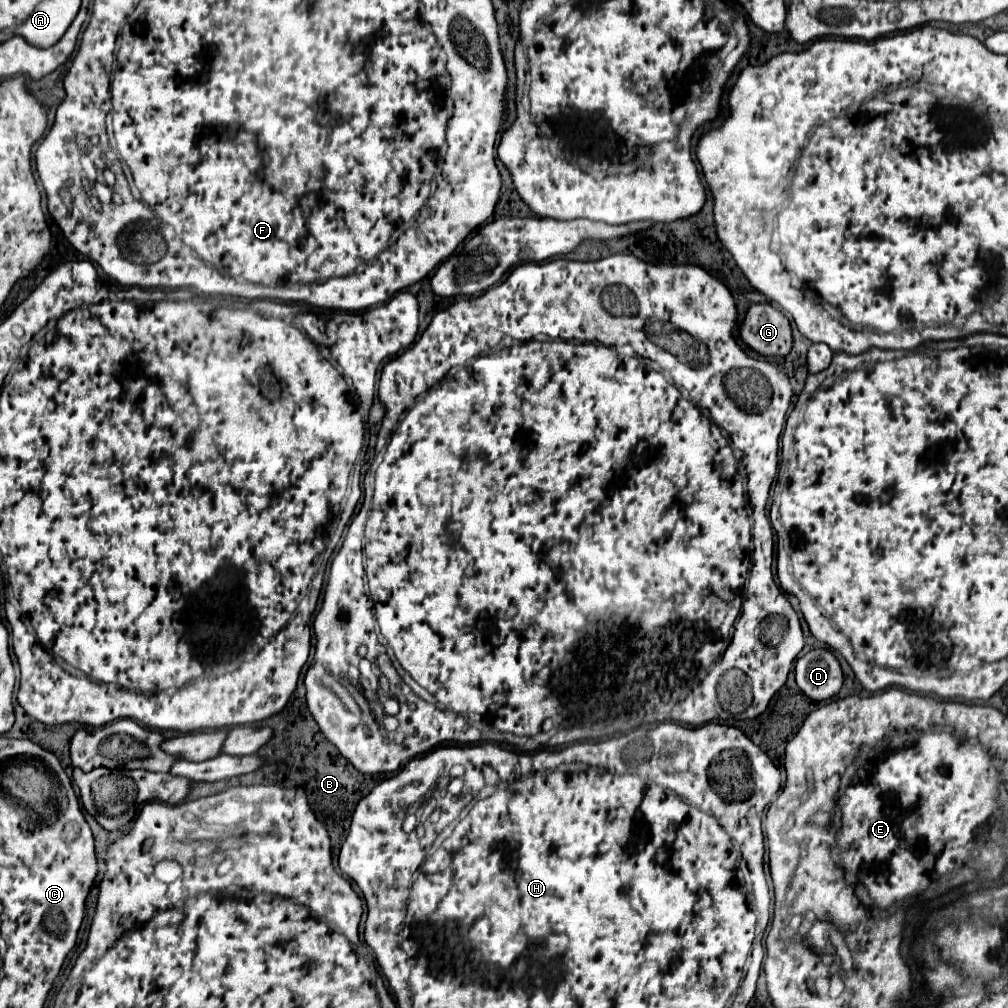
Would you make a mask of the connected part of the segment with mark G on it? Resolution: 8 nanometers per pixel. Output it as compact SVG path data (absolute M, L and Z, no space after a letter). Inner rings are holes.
M770 304L750 306L740 338L762 356L786 356L792 350L790 322Z

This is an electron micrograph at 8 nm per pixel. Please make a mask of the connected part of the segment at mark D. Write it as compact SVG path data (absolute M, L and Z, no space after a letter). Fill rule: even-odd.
M810 650L796 662L796 684L812 700L828 700L842 688L842 668L836 656L826 650Z

